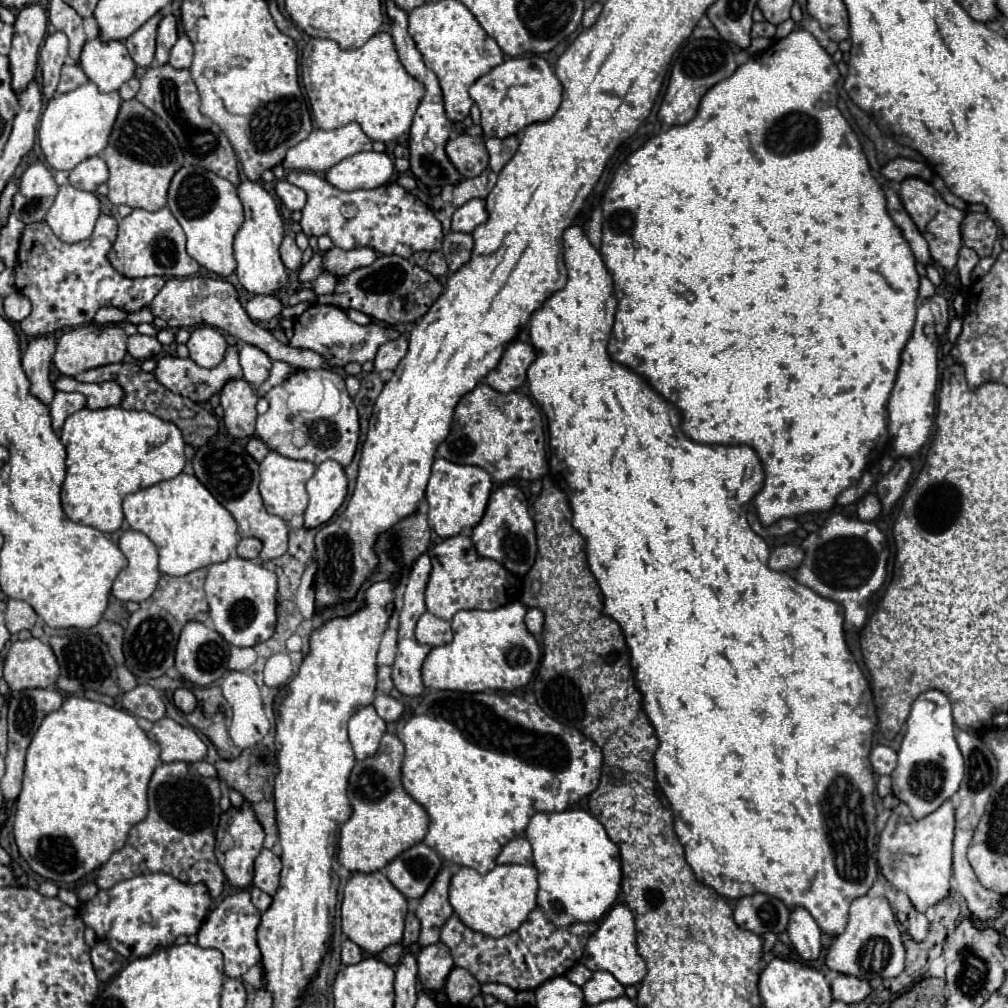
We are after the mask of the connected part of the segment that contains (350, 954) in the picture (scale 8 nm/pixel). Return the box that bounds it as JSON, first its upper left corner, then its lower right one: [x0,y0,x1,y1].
[342,941,362,965]

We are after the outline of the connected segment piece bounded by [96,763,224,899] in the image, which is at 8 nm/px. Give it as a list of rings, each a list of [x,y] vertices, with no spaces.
[[[162,763],[148,785],[150,813],[128,833],[126,845],[100,867],[96,885],[114,887],[134,875],[166,871],[182,883],[206,883],[212,899],[224,891],[224,873],[214,857],[214,833],[220,821],[220,781],[216,775],[198,775],[190,763]]]

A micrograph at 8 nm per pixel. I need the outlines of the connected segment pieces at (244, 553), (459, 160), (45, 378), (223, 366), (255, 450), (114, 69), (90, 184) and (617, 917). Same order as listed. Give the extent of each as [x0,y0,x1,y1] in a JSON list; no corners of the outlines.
[[238,537,262,559],[446,135,488,177],[22,335,56,405],[154,345,242,403],[246,437,268,463],[80,41,136,93],[70,157,108,191],[580,905,646,987]]

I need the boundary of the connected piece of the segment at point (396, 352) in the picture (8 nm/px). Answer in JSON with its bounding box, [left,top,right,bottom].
[374,337,408,371]

